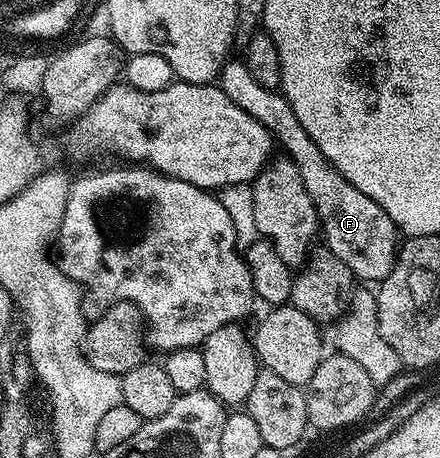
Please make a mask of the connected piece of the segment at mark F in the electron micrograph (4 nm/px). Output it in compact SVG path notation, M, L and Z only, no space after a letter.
M229 59L225 61L220 69L218 78L220 90L234 102L237 107L242 107L246 115L254 115L262 127L266 127L272 133L275 144L280 145L283 152L298 167L298 175L302 175L302 183L306 183L306 191L316 208L316 214L320 220L322 230L322 241L327 249L331 251L346 267L350 267L353 278L357 282L373 281L379 283L390 275L390 271L396 262L398 252L398 230L395 223L370 199L370 195L362 195L354 183L346 180L339 171L318 151L314 139L306 132L306 127L294 115L294 107L284 94L275 90L262 87L254 75L244 66L243 60Z

